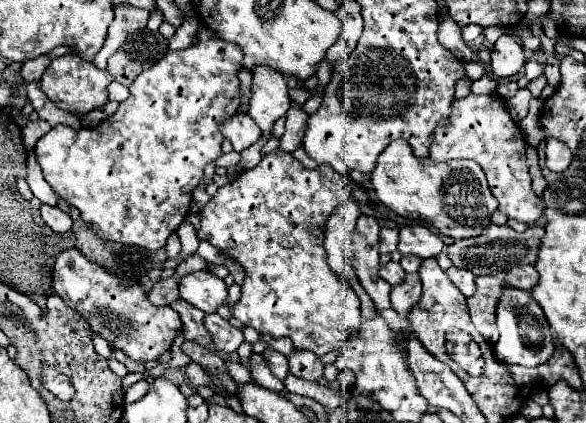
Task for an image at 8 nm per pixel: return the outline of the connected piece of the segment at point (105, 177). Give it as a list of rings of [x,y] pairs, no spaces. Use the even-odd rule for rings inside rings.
[[[200,29],[200,41],[184,51],[170,51],[150,69],[142,71],[130,85],[130,97],[118,111],[96,129],[74,131],[54,127],[36,143],[36,157],[48,185],[66,203],[76,207],[84,223],[102,239],[162,249],[172,231],[180,227],[190,211],[192,189],[200,183],[204,165],[220,157],[224,135],[220,123],[230,119],[240,103],[238,69],[242,53],[234,43],[222,43],[210,29]]]

